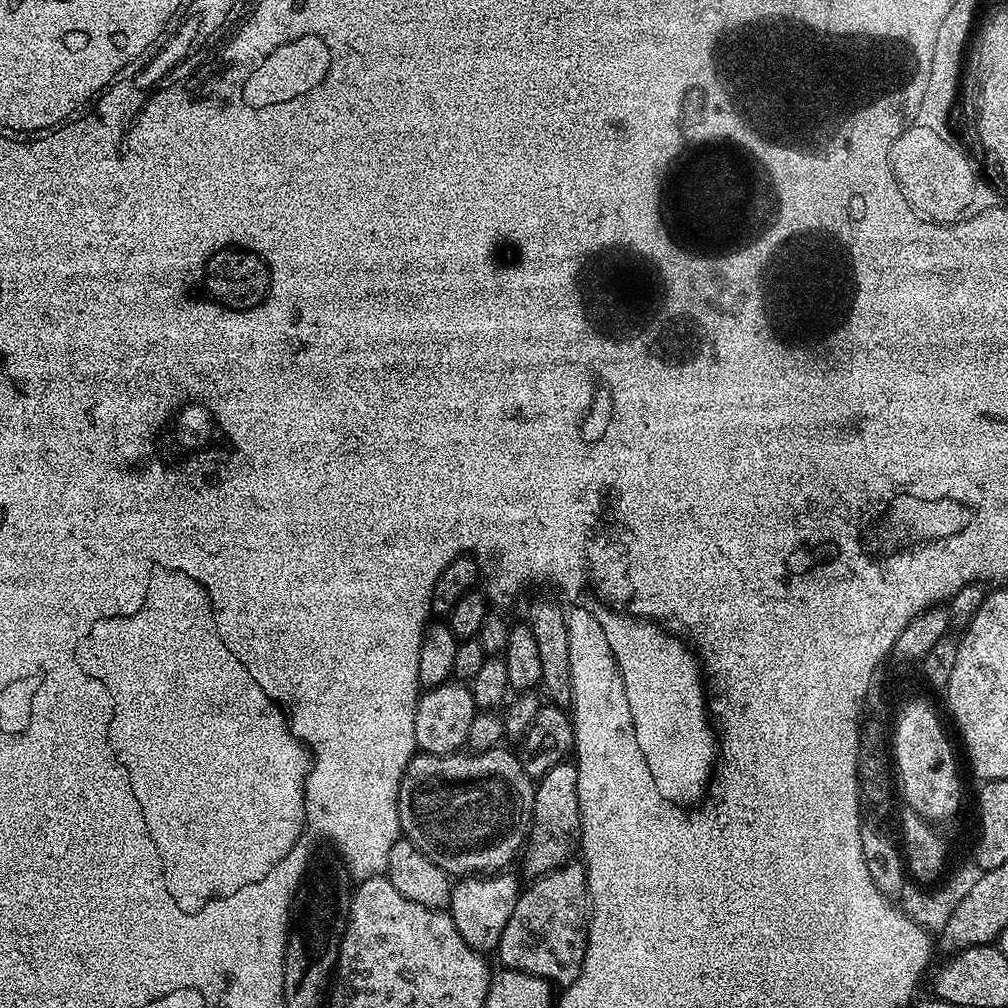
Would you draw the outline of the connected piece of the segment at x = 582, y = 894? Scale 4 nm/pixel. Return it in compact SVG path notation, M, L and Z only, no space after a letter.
M569 862L563 864L560 868L555 868L553 872L546 873L545 876L535 877L529 884L532 885L529 888L527 885L521 891L518 902L514 906L514 914L510 914L510 922L506 922L506 930L502 930L502 938L500 939L500 947L498 949L498 957L500 956L501 960L499 963L505 968L514 969L515 972L525 972L531 976L542 978L553 986L570 985L578 978L580 972L583 970L583 960L587 950L590 901L588 899L588 875L586 874L586 870L584 869L583 863Z

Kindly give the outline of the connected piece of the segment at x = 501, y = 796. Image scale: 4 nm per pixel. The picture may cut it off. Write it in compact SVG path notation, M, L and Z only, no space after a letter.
M501 746L485 752L461 750L445 756L420 752L412 757L402 774L398 814L403 839L418 846L418 850L422 850L422 854L449 877L467 878L503 872L525 847L536 786L533 777L526 774L519 755L515 751L507 752L506 748Z

